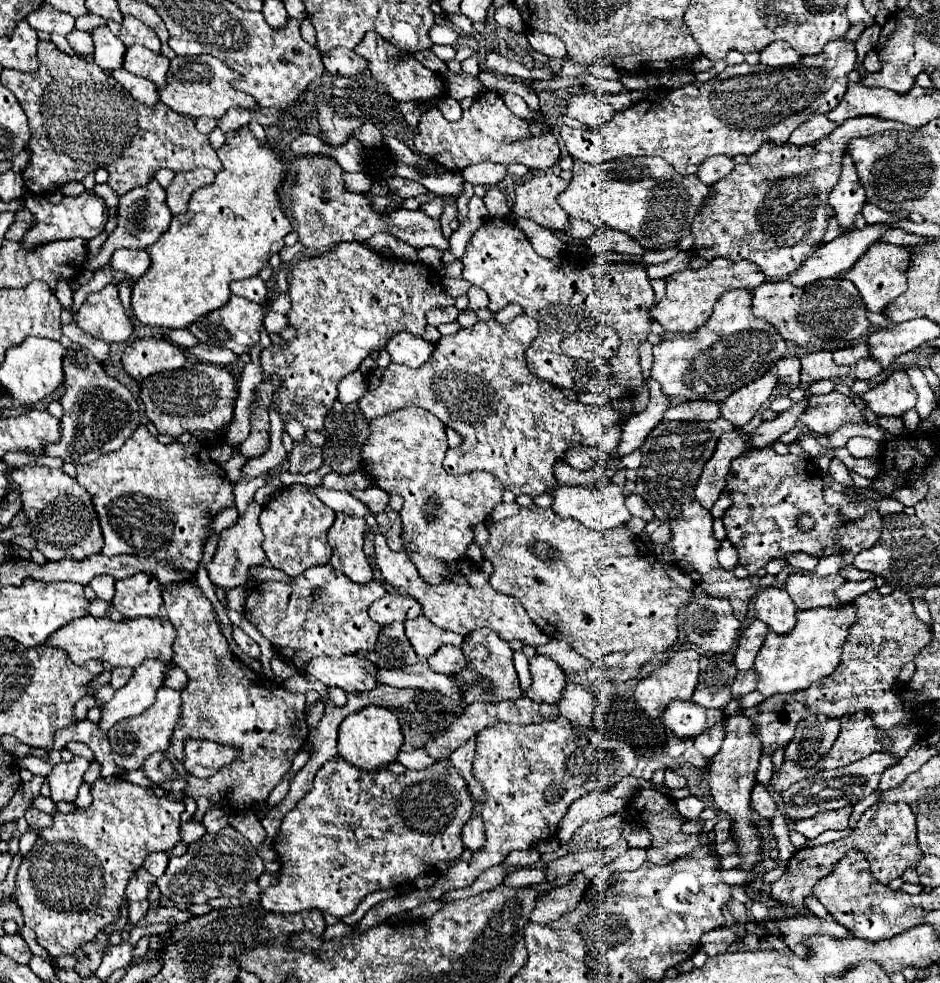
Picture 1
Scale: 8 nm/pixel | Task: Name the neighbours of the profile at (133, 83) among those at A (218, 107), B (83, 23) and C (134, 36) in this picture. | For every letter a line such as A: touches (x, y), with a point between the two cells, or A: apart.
A: touches (158, 94)
B: apart
C: apart

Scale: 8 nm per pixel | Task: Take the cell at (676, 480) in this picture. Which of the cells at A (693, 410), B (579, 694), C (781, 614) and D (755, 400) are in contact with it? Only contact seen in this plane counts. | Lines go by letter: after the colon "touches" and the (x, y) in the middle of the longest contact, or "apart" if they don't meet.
A: touches (691, 420)
B: apart
C: touches (754, 596)
D: touches (726, 421)

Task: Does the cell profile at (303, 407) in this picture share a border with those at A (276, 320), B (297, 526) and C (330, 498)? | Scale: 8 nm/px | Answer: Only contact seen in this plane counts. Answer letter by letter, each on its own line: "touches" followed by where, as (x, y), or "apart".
A: touches (288, 318)
B: apart
C: apart

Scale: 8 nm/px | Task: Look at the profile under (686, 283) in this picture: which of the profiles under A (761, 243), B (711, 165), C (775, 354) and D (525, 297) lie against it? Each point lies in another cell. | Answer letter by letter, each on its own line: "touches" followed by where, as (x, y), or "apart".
A: touches (740, 261)
B: apart
C: touches (711, 312)
D: touches (648, 312)

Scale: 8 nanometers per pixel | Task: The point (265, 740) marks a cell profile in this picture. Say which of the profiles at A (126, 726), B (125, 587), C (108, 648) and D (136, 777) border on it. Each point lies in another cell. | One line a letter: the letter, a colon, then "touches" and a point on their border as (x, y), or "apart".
A: touches (182, 713)
B: touches (162, 601)
C: touches (175, 638)
D: touches (148, 778)

